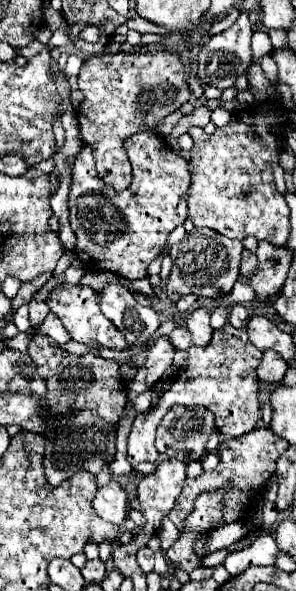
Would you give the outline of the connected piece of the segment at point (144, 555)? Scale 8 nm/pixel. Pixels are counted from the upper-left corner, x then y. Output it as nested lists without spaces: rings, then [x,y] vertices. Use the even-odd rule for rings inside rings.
[[[142,547],[138,551],[138,565],[142,567],[144,573],[150,573],[154,569],[154,553],[148,547]]]

